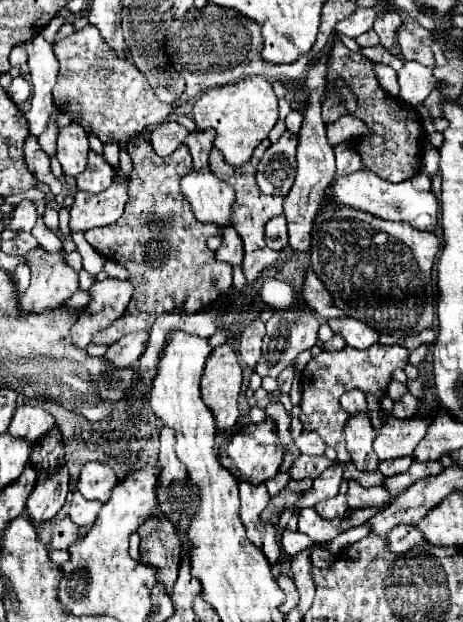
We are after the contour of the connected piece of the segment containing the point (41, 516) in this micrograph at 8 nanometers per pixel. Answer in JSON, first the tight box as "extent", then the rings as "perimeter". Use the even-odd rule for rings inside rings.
{"extent":[26,469,68,527],"perimeter":[[[56,469],[54,473],[40,473],[38,483],[28,499],[26,513],[38,527],[40,523],[50,521],[62,509],[68,493],[68,471]]]}

